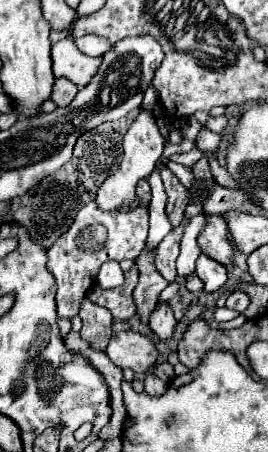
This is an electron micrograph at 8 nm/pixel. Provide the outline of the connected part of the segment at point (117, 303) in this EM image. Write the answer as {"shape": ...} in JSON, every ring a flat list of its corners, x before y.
{"shape":[[132,267,130,271,124,273,124,283,120,287,102,289,96,285,86,293,86,297,96,305,106,307,114,319,132,319,136,315,136,305,132,301,136,281,138,281,138,269]]}

